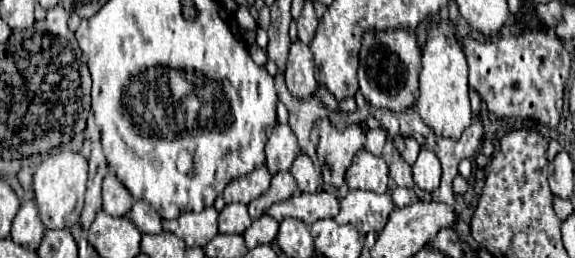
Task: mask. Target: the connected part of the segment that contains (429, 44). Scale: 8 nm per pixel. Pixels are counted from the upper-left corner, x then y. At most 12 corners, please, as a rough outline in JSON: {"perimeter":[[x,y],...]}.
{"perimeter":[[450,20],[422,46],[422,120],[440,136],[470,126],[468,66]]}

